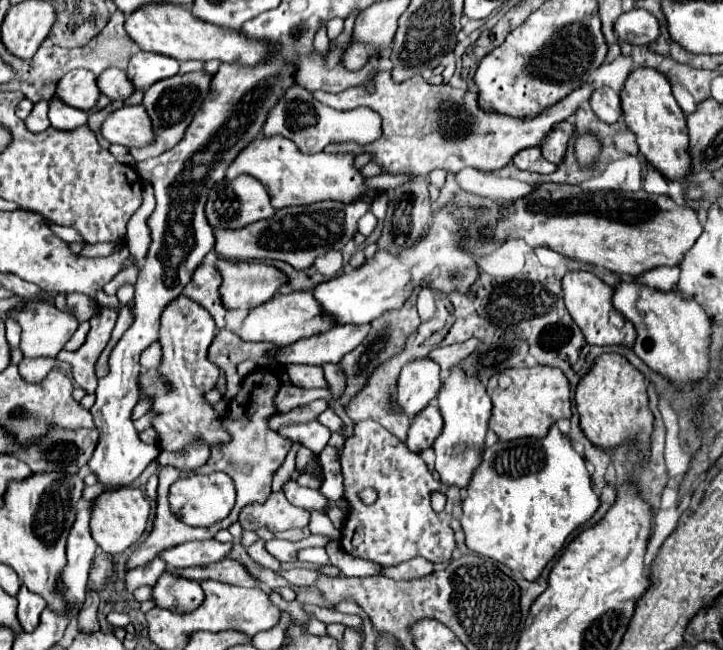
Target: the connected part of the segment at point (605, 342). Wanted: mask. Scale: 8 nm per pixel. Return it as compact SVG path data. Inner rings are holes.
M567 272L563 278L563 298L565 306L573 318L573 322L583 330L583 336L589 344L595 346L627 346L633 348L635 344L635 328L631 322L625 322L621 330L609 324L609 312L613 310L613 288L607 286L603 280L593 276L591 272Z

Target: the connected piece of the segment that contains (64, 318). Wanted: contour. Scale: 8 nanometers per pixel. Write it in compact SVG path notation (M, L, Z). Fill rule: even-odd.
M27 302L23 312L15 316L23 328L21 332L21 352L25 358L37 358L37 356L57 356L65 342L75 334L77 330L77 318L73 314L57 310L49 302Z

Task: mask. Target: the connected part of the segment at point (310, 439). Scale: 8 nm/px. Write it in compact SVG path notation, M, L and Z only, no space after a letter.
M317 420L307 422L307 424L281 426L279 434L283 434L283 438L287 438L287 440L291 440L295 444L301 444L303 448L309 448L315 454L319 454L327 446L327 440L331 436L329 428L325 428Z

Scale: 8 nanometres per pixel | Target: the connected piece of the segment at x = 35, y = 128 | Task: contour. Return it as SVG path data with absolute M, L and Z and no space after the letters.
M45 100L37 102L35 108L31 110L31 114L25 118L25 126L27 126L31 132L45 132L45 130L49 128L47 110L49 110L49 104L47 104Z

